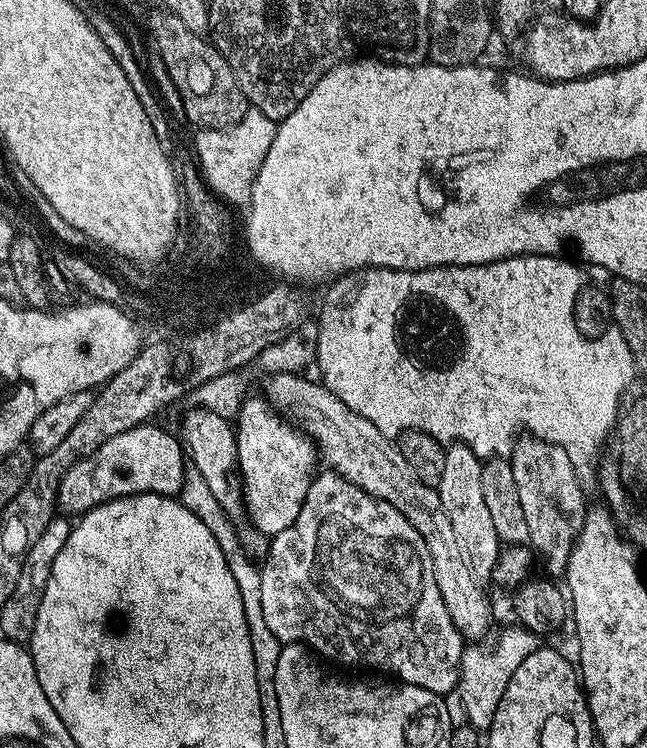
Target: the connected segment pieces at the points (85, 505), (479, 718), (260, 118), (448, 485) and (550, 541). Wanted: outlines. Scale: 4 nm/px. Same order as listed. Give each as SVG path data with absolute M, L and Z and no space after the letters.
M149 422L126 430L110 438L110 442L102 442L102 446L94 450L94 454L72 465L72 469L65 474L60 483L59 511L83 514L108 500L117 500L119 496L133 496L147 492L159 496L176 496L186 476L186 471L184 472L186 460L182 455L182 444L166 429L155 428L154 425L155 423Z
M525 627L508 628L496 640L496 645L487 652L484 646L465 647L460 659L460 677L452 691L447 693L446 703L448 716L453 725L471 724L477 730L487 730L492 725L494 714L498 710L498 702L502 702L502 694L518 666L526 662L526 658L538 646L538 636Z
M249 110L237 124L231 124L229 128L197 131L196 156L200 159L203 183L224 202L251 201L252 183L256 181L258 170L270 150L269 143L274 142L277 127L277 121L266 118L266 114Z
M456 442L444 453L442 478L438 485L442 510L446 510L446 518L450 518L450 527L454 530L454 538L458 538L458 546L477 574L495 573L496 561L502 551L502 542L494 531L494 522L490 519L490 510L486 510L486 501L482 495L481 457L475 456L465 444Z
M531 434L521 435L513 443L510 463L514 483L518 486L518 502L522 502L526 518L527 543L548 559L550 575L563 577L584 525L586 511L584 496L576 480L577 469L571 457L562 448L557 448L553 441Z

